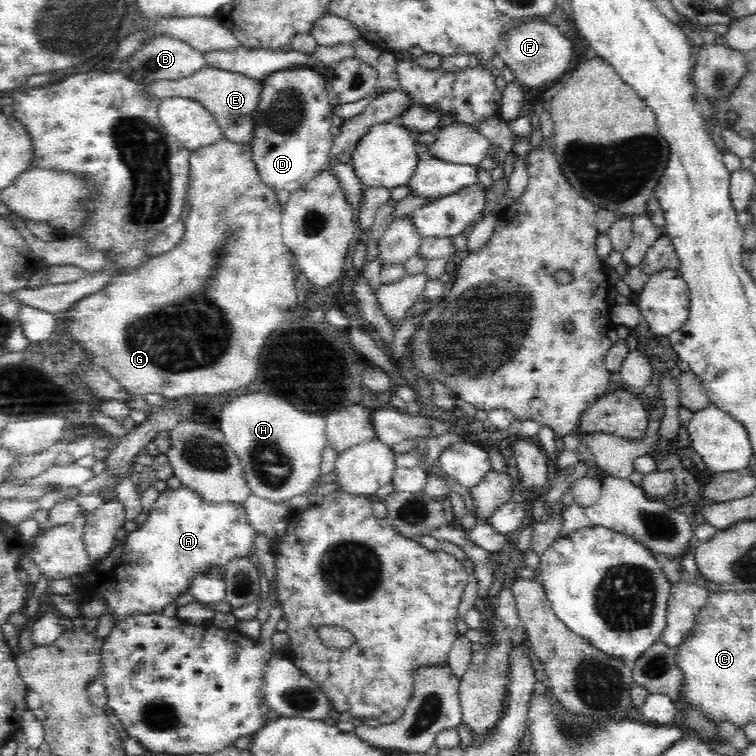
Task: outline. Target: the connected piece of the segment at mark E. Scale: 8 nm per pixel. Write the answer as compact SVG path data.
M206 66L192 76L178 78L178 80L150 80L144 81L148 85L148 93L162 99L170 97L186 97L204 105L220 125L223 135L230 142L236 144L252 144L254 128L256 128L256 106L260 104L262 82L251 79L238 72L230 72Z

